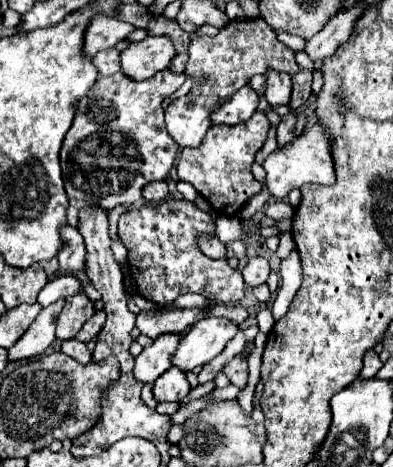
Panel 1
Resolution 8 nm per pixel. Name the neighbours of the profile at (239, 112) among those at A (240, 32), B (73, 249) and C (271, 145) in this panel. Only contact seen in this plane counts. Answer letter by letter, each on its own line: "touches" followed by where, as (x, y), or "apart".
A: touches (223, 98)
B: apart
C: apart

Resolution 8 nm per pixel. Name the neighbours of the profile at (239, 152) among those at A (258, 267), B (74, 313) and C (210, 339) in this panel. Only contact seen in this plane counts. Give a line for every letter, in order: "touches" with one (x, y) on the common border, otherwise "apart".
A: apart
B: apart
C: apart

